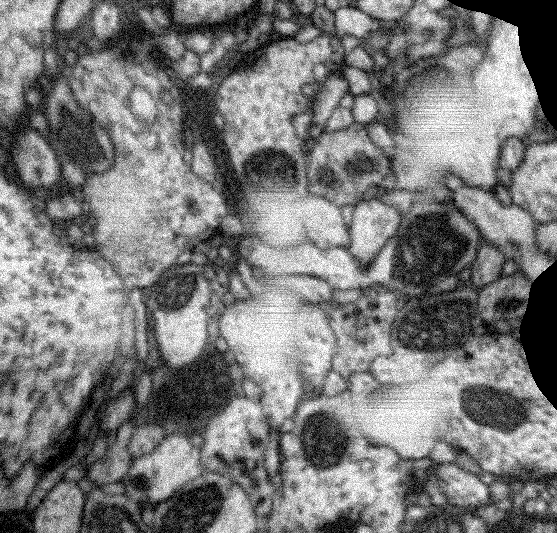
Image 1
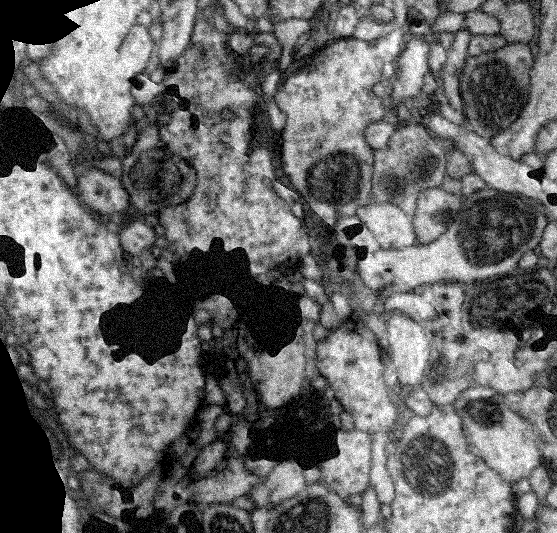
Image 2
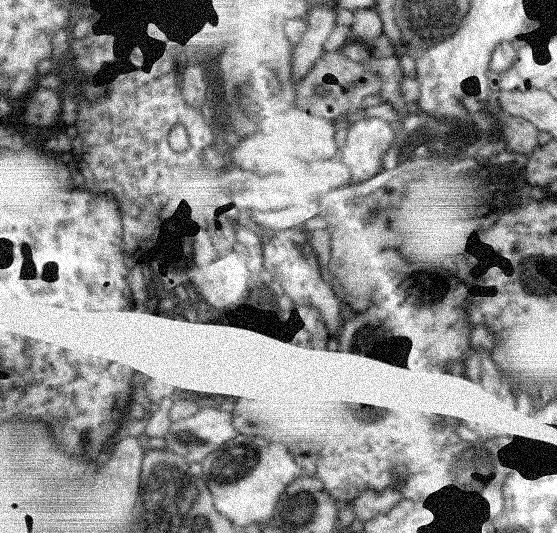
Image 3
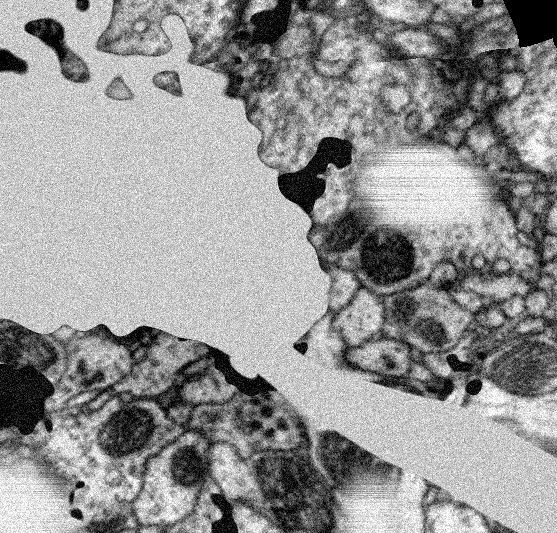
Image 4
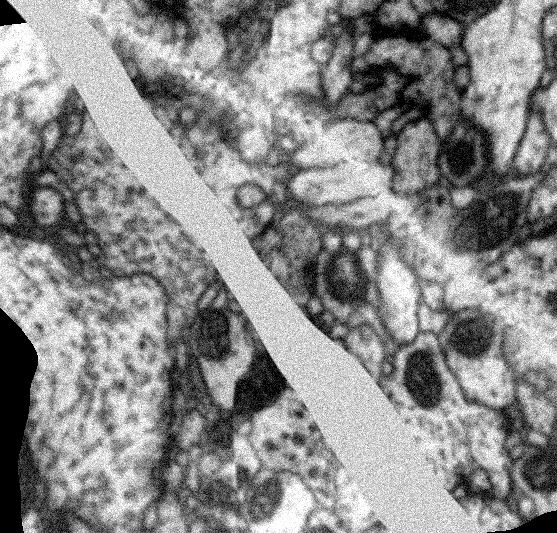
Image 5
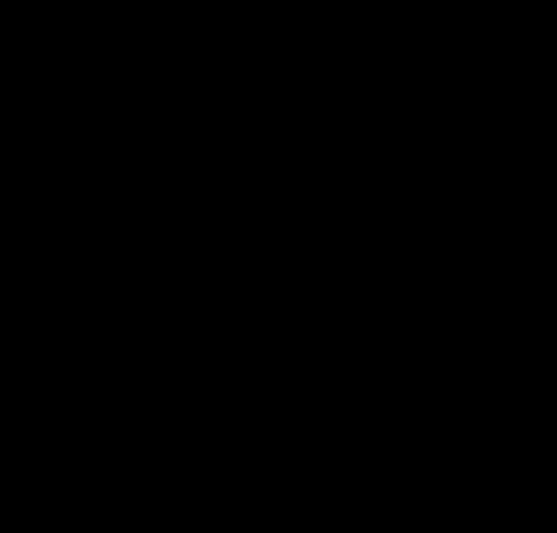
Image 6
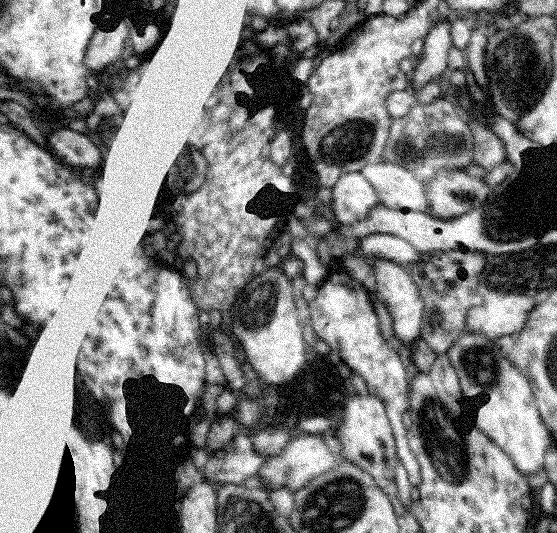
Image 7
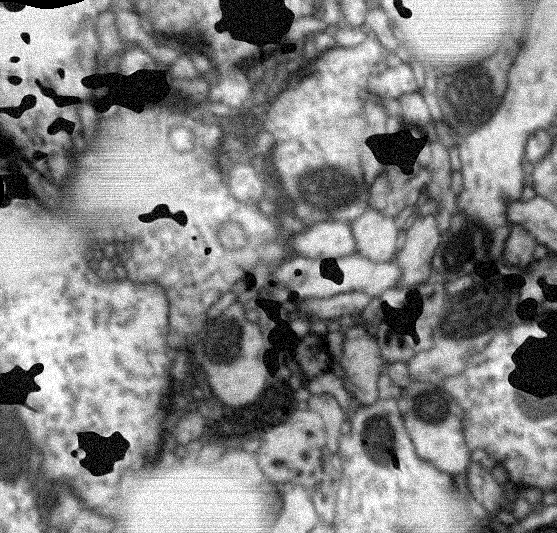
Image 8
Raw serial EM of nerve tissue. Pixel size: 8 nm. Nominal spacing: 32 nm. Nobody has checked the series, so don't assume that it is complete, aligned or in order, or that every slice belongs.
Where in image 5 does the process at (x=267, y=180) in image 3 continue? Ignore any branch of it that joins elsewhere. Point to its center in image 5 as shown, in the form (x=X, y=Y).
(x=340, y=184)

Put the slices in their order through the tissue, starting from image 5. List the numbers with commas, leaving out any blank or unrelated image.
5, 8, 3, 1, 4, 7, 2

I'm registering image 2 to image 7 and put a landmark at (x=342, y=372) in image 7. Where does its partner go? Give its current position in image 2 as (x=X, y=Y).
(x=334, y=407)

